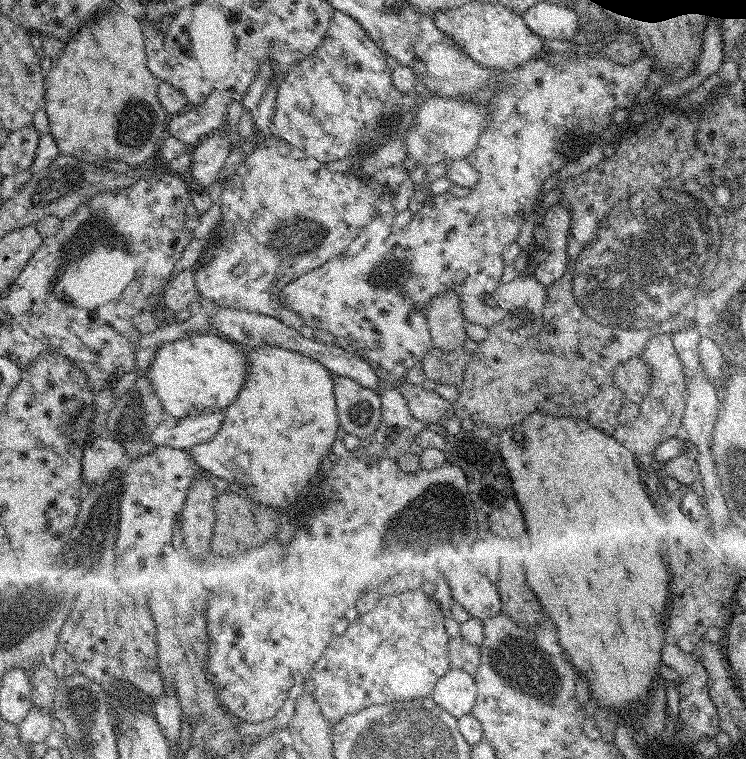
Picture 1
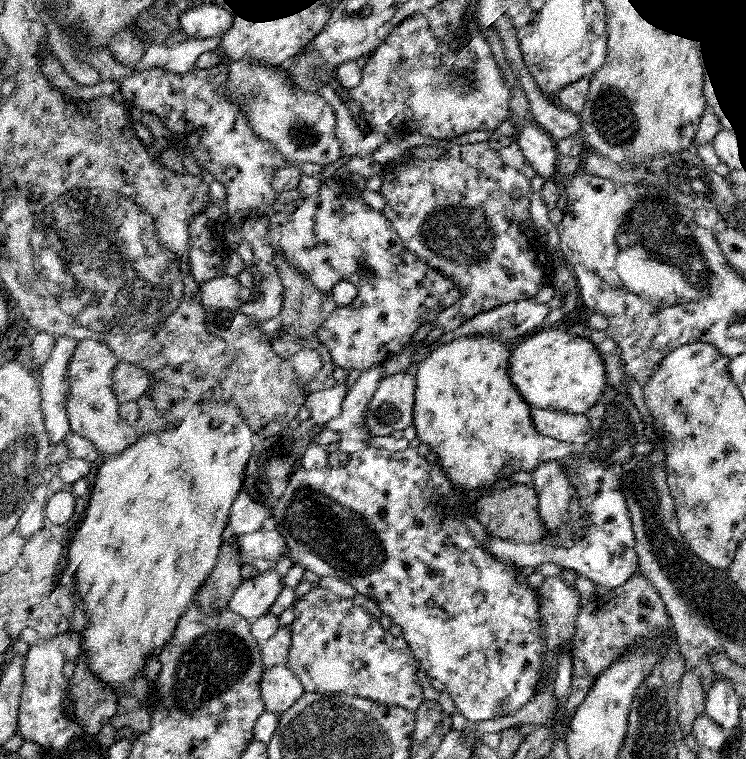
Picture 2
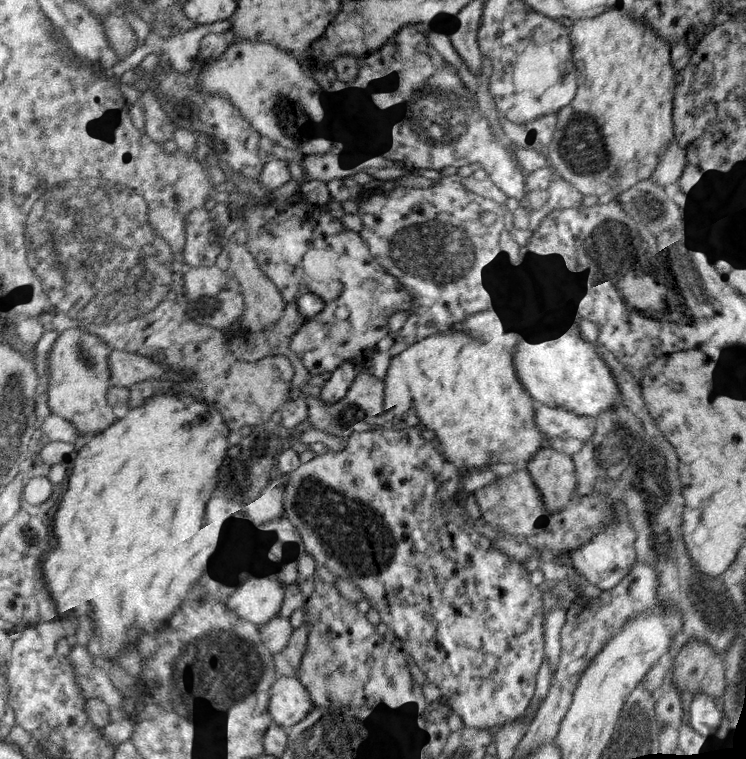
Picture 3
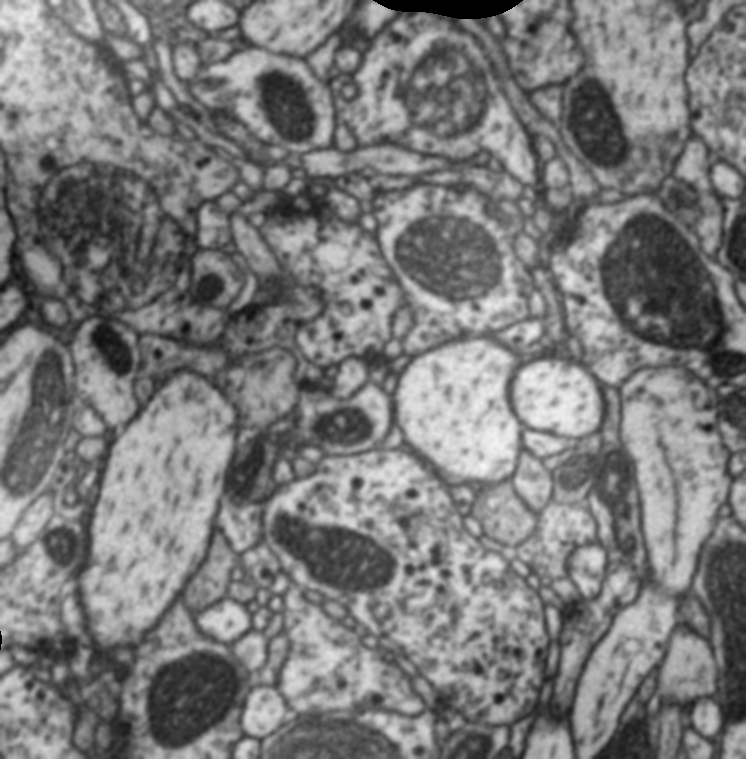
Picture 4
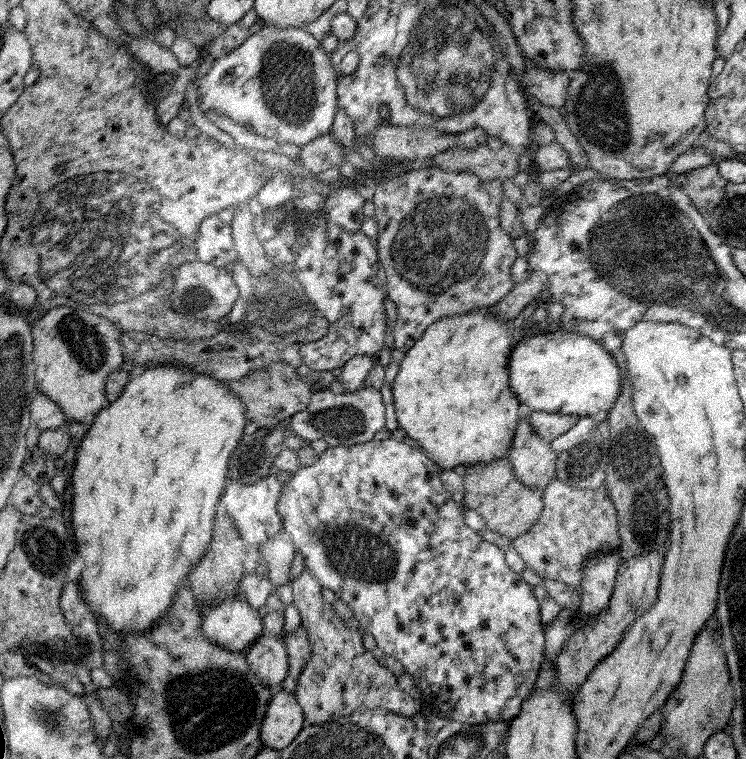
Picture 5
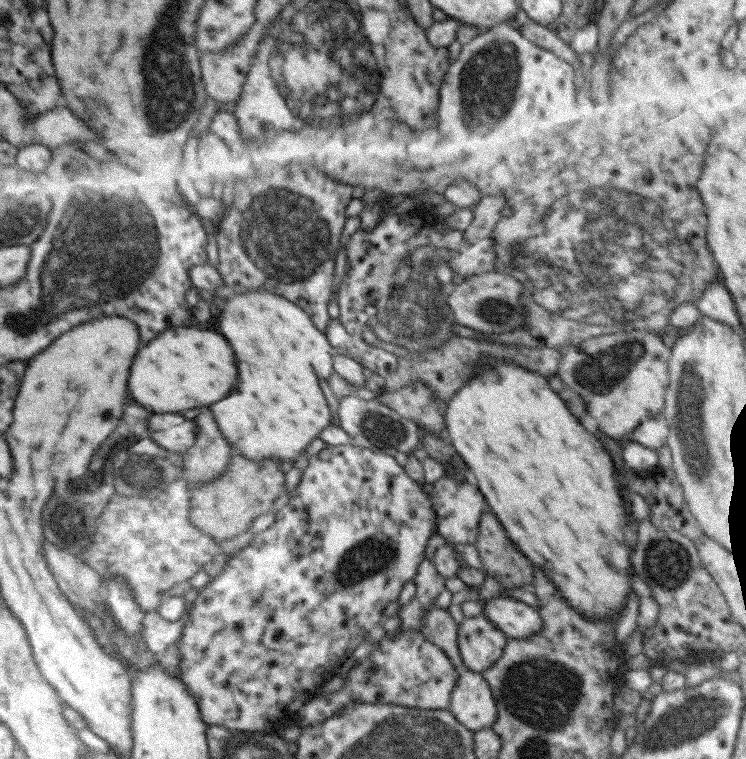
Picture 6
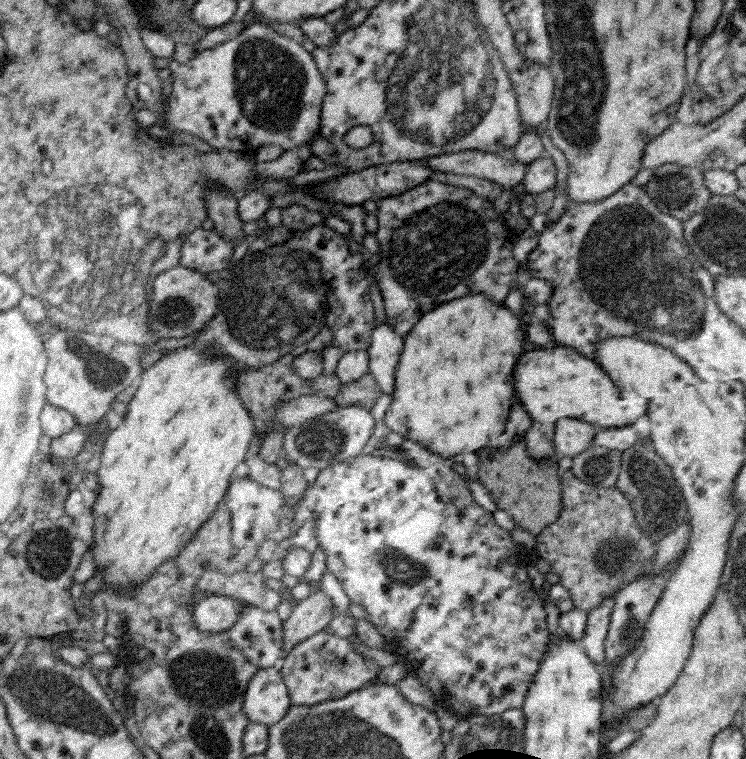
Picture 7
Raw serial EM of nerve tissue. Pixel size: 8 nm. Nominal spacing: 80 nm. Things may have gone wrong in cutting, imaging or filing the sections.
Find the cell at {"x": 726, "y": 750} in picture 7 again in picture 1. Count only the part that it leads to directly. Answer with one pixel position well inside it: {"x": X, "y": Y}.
{"x": 14, "y": 700}

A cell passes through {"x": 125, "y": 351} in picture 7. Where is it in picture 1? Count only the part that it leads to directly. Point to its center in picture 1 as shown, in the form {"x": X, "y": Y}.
{"x": 661, "y": 413}

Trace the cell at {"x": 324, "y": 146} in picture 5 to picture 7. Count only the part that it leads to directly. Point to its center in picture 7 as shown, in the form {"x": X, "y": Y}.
{"x": 293, "y": 162}

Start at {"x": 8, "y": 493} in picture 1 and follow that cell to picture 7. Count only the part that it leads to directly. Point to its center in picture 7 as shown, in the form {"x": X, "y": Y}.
{"x": 698, "y": 411}

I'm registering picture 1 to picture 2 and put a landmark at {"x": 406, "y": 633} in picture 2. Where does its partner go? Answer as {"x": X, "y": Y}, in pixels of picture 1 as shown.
{"x": 331, "y": 636}

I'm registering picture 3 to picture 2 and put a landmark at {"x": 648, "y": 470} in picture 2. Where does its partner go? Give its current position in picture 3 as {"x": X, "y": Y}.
{"x": 659, "y": 473}

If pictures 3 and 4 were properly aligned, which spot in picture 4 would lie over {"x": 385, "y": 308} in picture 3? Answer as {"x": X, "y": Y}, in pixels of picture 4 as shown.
{"x": 398, "y": 314}

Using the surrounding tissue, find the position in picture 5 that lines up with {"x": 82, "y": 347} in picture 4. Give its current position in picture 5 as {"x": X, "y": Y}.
{"x": 47, "y": 337}

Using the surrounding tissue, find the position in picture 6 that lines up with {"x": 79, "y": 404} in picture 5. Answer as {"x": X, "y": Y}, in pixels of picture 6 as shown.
{"x": 613, "y": 425}

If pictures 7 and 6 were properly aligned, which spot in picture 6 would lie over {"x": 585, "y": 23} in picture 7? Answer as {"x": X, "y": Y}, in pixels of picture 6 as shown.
{"x": 164, "y": 2}

